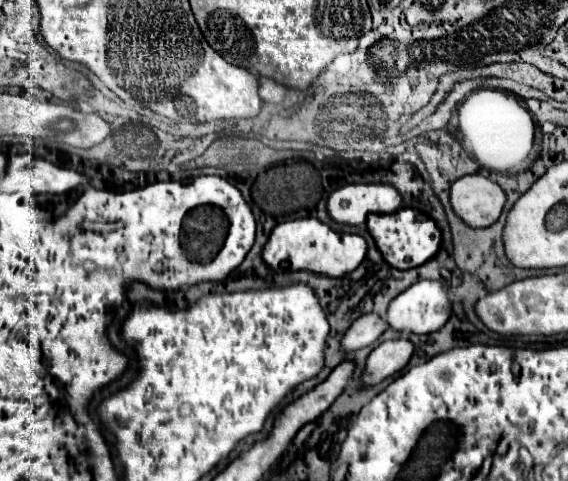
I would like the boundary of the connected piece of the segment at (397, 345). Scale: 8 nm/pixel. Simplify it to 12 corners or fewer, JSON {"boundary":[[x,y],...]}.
{"boundary":[[382,342],[370,352],[362,382],[372,386],[408,364],[414,344]]}

